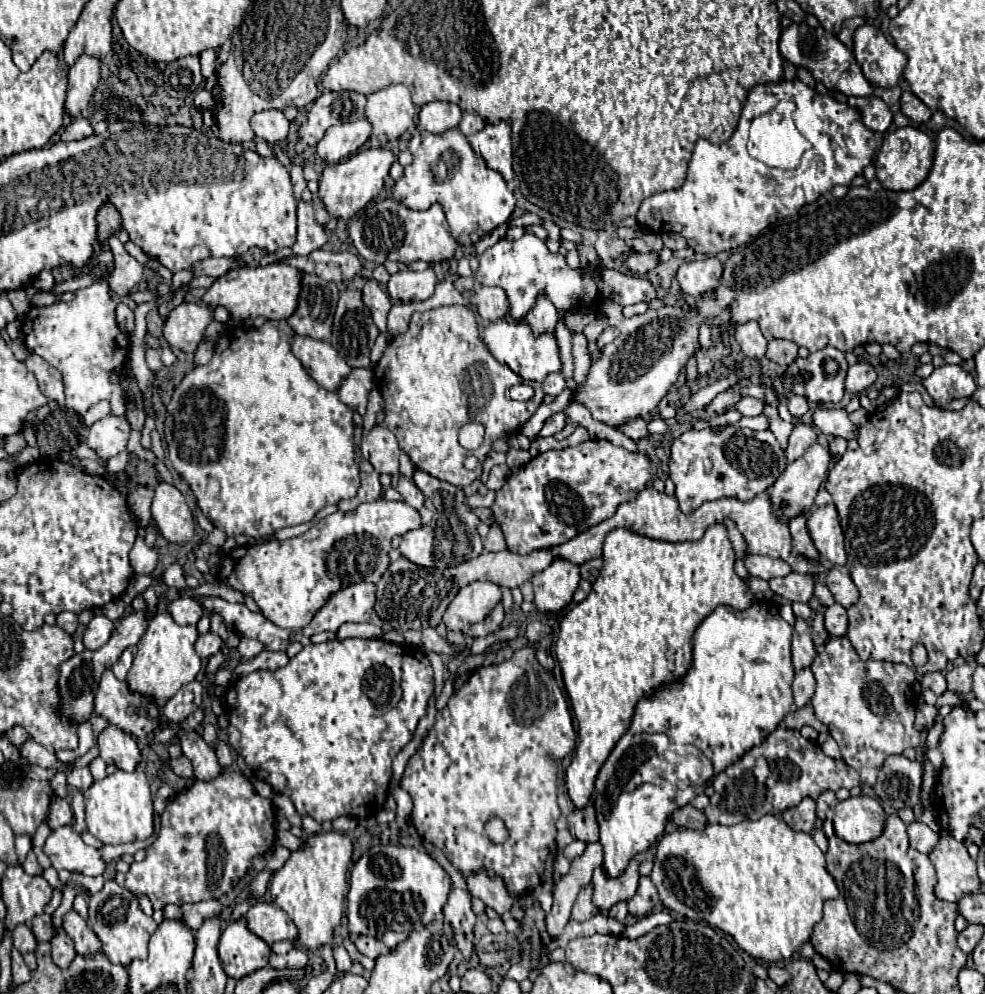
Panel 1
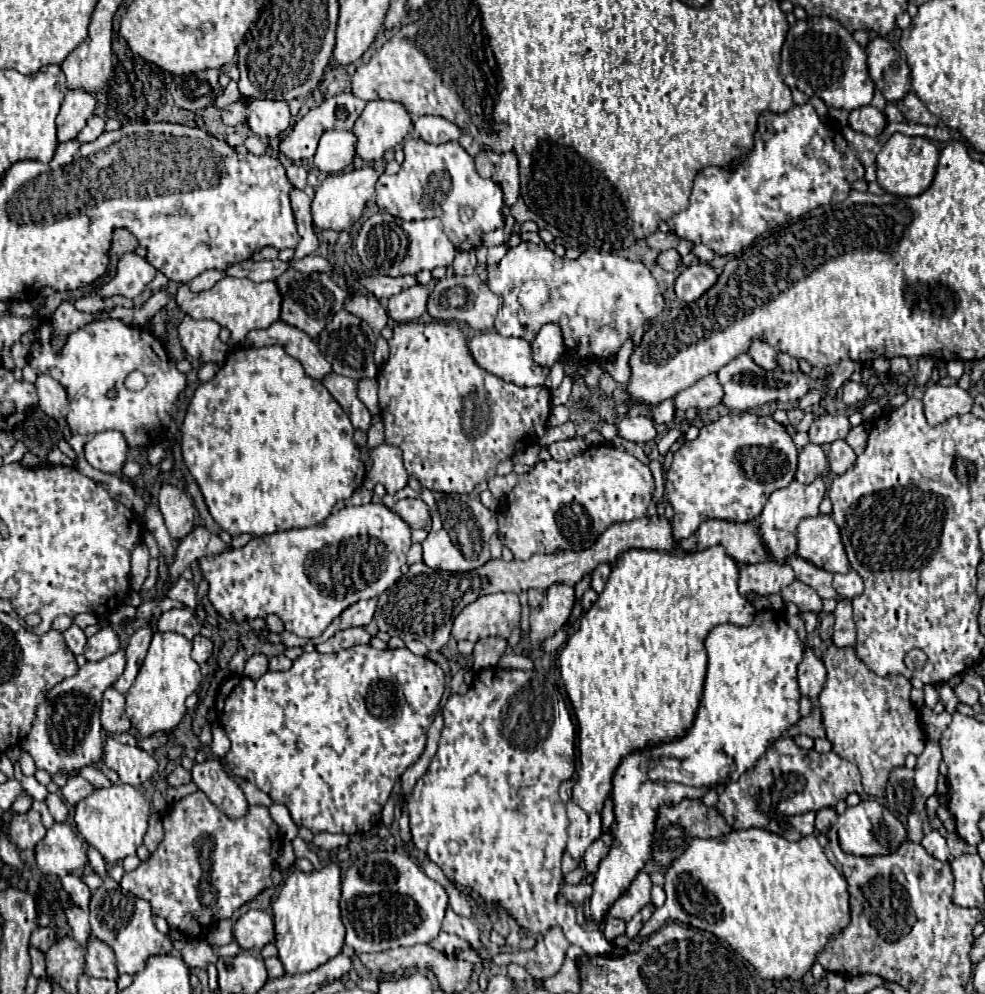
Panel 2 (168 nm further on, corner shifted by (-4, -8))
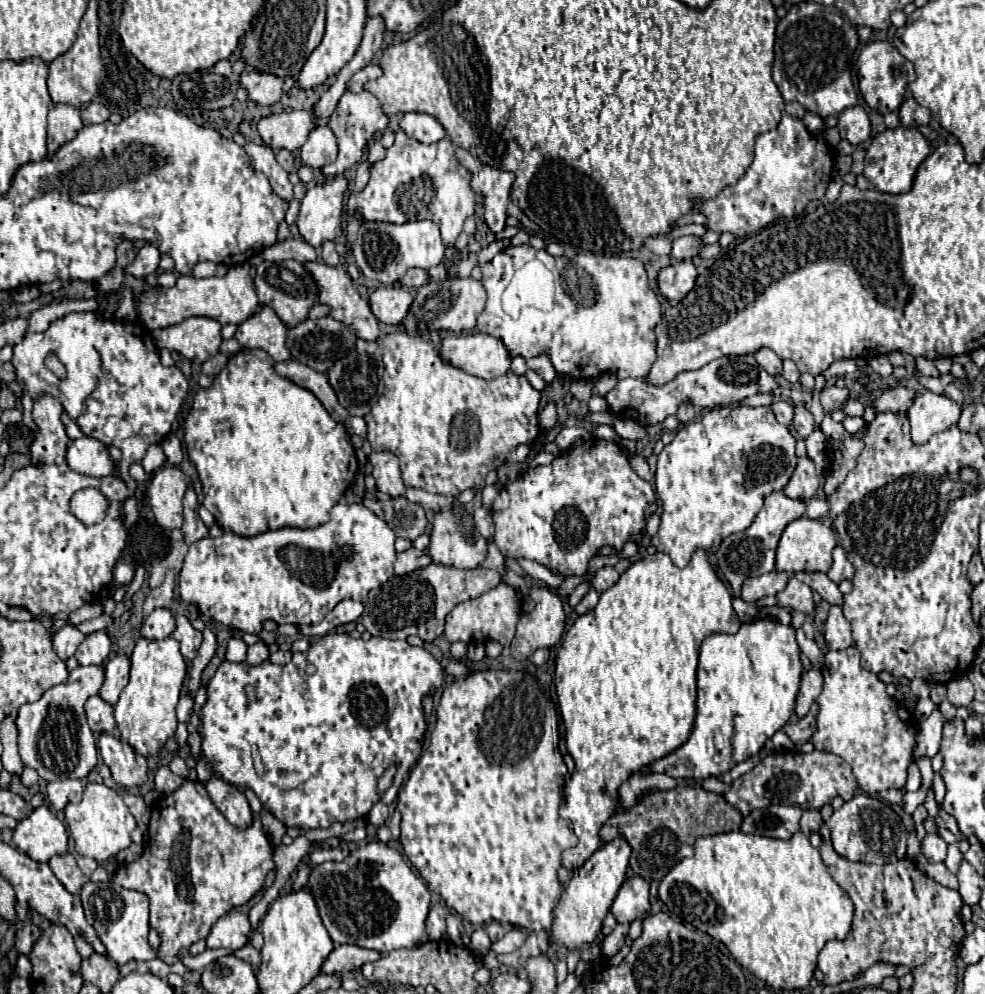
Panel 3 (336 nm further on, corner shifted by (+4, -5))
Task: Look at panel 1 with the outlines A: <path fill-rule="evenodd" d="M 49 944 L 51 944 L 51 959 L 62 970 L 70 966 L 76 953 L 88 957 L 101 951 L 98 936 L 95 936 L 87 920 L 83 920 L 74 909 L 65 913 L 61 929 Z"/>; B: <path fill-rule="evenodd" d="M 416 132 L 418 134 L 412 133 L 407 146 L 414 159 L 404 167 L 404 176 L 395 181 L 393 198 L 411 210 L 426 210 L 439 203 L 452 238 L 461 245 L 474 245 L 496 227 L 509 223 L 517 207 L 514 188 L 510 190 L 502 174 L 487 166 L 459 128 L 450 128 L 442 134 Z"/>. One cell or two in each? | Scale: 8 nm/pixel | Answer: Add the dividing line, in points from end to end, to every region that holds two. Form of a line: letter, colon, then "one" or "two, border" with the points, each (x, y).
A: two, border (61, 929), (71, 939), (77, 952)
B: one

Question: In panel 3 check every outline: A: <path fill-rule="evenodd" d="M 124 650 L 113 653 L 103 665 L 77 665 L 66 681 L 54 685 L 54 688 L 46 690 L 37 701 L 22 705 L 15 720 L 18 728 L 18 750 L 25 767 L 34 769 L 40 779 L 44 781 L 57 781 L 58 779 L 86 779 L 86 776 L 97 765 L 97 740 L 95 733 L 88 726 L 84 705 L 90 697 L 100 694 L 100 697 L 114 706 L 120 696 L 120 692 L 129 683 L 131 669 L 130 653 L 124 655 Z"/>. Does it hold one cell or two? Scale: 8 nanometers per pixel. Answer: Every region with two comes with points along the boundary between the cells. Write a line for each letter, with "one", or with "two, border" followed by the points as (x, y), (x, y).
A: two, border (103, 665), (105, 677), (99, 693)

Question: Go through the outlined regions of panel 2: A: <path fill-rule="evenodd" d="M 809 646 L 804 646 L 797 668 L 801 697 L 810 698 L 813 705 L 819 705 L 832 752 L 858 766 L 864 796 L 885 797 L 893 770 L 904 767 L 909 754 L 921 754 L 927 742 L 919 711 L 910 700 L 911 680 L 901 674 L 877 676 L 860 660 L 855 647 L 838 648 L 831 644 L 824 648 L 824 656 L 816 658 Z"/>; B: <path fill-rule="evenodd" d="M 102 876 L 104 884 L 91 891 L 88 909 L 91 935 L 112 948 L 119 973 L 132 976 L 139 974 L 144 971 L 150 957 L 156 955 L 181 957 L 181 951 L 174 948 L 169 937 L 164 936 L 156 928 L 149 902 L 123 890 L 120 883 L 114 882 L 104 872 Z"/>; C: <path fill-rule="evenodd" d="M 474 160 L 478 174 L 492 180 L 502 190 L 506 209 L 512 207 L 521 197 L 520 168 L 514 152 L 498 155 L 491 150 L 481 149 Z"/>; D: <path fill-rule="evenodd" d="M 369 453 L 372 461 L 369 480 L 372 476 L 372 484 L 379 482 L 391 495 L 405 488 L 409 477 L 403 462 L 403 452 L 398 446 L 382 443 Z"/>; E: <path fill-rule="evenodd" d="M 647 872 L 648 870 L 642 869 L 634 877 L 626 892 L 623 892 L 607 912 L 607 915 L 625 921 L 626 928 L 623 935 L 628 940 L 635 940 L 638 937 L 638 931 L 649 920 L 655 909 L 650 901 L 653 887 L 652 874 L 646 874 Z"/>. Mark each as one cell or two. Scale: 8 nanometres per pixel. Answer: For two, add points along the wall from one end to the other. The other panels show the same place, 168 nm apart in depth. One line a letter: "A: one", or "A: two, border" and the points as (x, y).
A: two, border (820, 656), (819, 658), (826, 671), (826, 681), (818, 694), (817, 704)
B: one
C: one
D: one
E: two, border (651, 903), (647, 903), (630, 919), (625, 921)

